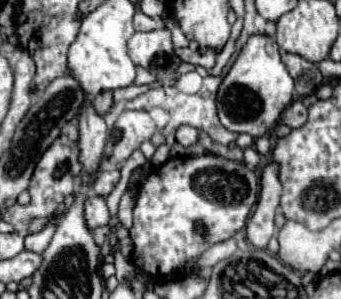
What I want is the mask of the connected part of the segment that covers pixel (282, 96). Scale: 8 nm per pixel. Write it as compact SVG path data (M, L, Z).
M251 35L241 49L237 61L221 81L217 93L217 109L221 123L235 133L249 133L255 139L279 119L283 109L293 101L293 77L281 61L279 45L269 35Z

